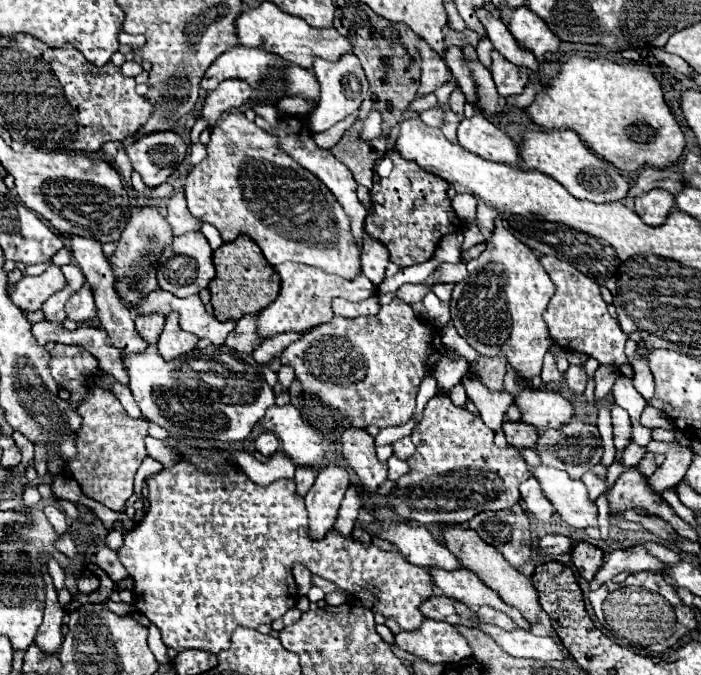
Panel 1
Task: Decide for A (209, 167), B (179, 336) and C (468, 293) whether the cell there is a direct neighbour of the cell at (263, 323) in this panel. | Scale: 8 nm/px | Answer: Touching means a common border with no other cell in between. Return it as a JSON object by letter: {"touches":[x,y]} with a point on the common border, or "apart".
{"A":{"touches":[319,268]},"B":"apart","C":"apart"}

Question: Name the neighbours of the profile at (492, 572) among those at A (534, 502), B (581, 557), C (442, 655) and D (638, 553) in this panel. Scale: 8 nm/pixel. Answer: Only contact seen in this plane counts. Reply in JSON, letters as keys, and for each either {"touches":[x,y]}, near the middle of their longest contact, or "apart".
{"A":"apart","B":"apart","C":"apart","D":"apart"}

